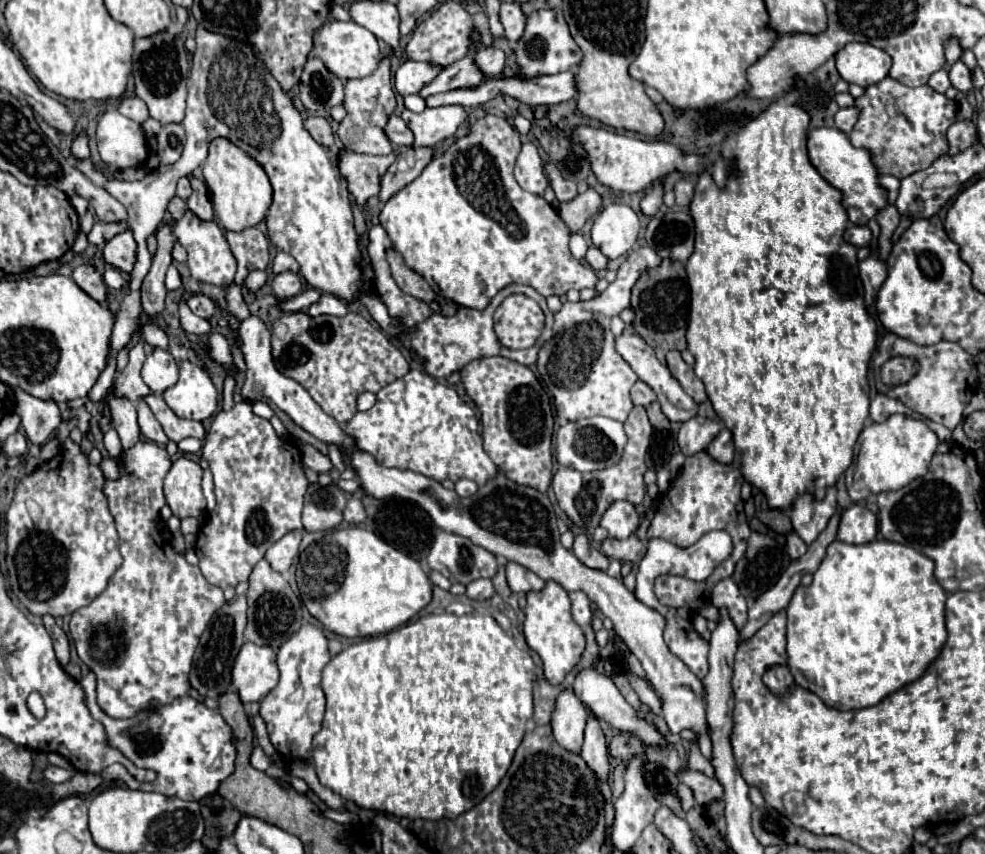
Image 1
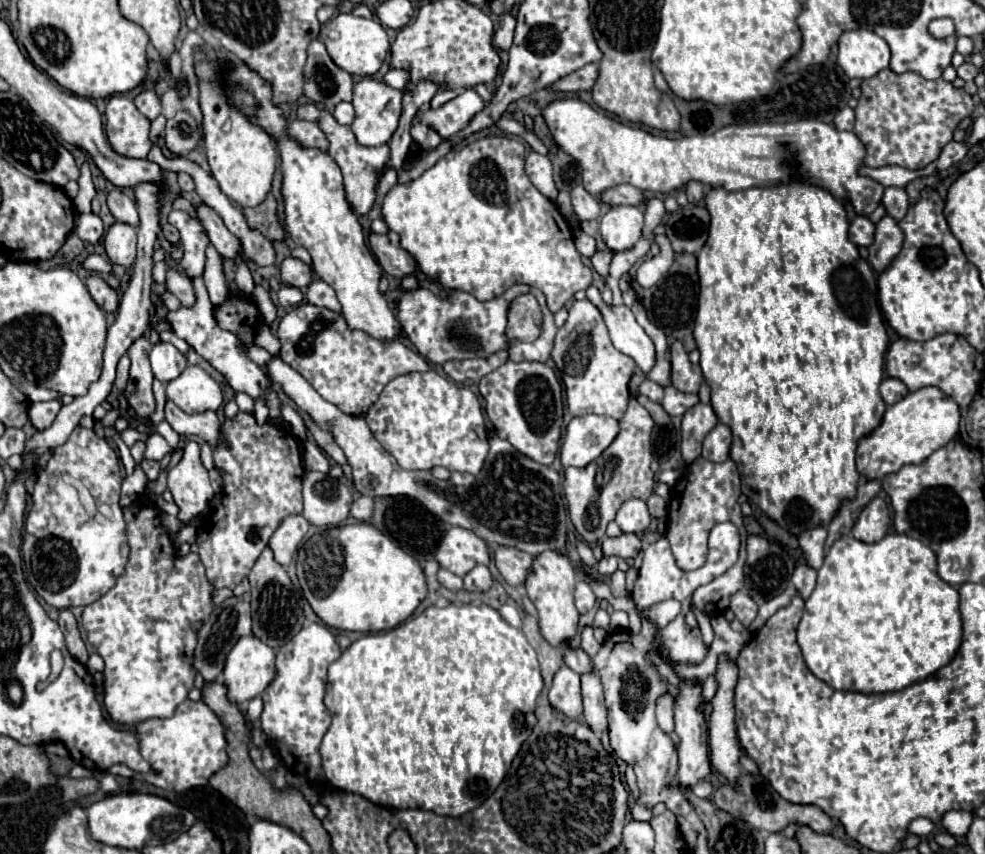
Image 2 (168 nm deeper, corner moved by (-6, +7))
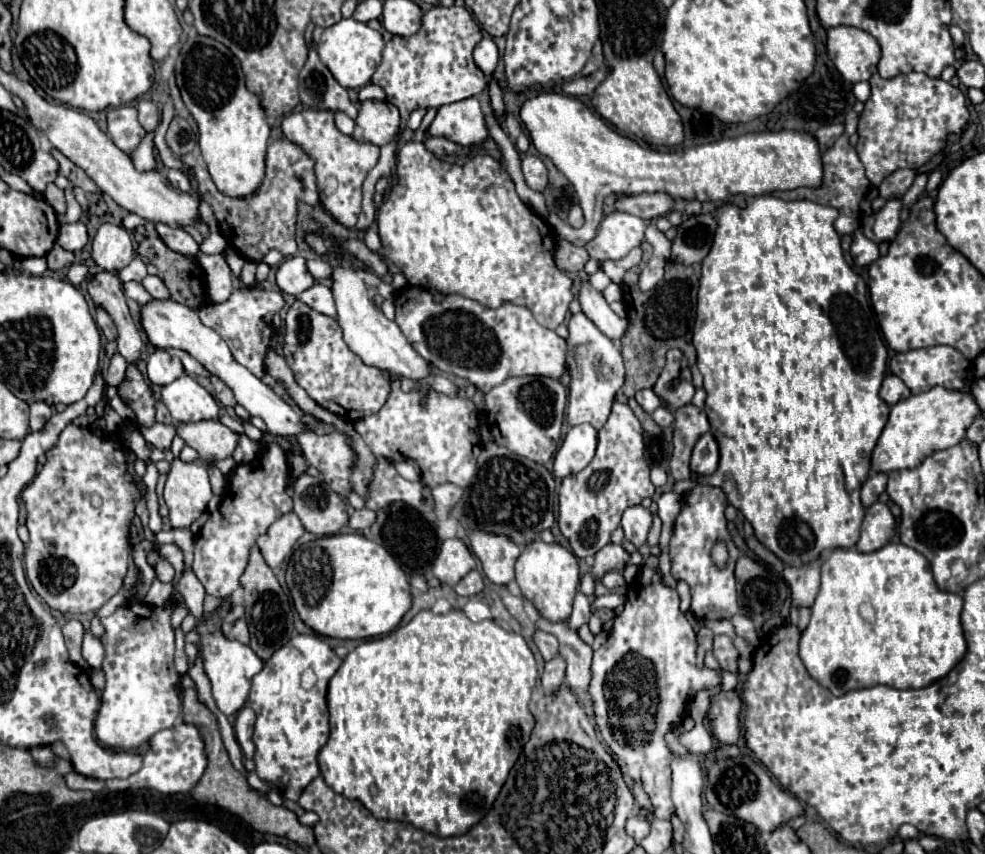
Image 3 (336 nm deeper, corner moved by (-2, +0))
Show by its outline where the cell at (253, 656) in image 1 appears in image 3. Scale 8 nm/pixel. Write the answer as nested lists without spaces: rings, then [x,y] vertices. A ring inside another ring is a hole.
[[[211,615],[207,623],[199,625],[199,633],[201,633],[199,645],[203,649],[205,673],[213,685],[213,699],[217,703],[217,709],[223,715],[235,715],[245,705],[249,689],[251,689],[251,679],[263,669],[263,661],[257,657],[257,653],[249,645],[223,639],[223,633],[219,631],[219,623],[221,623],[221,617]]]

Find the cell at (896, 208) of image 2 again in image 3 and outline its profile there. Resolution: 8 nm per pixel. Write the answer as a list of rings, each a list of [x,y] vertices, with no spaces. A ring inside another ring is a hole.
[[[911,169],[895,171],[879,185],[879,193],[883,199],[901,199],[905,195],[905,191],[911,187],[913,179],[915,179],[915,171],[911,171]]]

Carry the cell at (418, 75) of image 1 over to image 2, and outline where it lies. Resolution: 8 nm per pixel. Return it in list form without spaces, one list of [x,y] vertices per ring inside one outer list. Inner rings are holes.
[[[389,70],[385,76],[383,76],[383,82],[391,88],[397,88],[397,90],[403,90],[403,86],[409,82],[409,72],[407,70]]]

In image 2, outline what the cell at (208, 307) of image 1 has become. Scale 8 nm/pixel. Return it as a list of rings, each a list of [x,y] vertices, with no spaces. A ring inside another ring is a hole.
[[[167,266],[167,276],[165,276],[165,288],[175,294],[183,306],[193,306],[195,304],[195,294],[191,286],[191,278],[183,276],[183,272],[177,272]]]

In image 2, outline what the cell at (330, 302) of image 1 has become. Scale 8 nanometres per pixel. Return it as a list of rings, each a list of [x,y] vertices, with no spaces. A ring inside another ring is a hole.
[[[323,280],[311,282],[305,298],[307,298],[307,302],[311,302],[315,306],[323,306],[323,308],[329,308],[333,312],[341,312],[341,304],[335,296],[335,290],[329,284],[325,284]]]

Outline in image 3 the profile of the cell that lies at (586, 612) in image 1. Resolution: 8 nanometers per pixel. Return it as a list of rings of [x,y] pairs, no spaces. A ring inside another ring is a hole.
[[[581,591],[575,593],[575,599],[573,599],[573,613],[569,617],[569,627],[571,629],[579,629],[583,623],[587,623],[591,617],[591,607],[589,607],[589,597]]]

